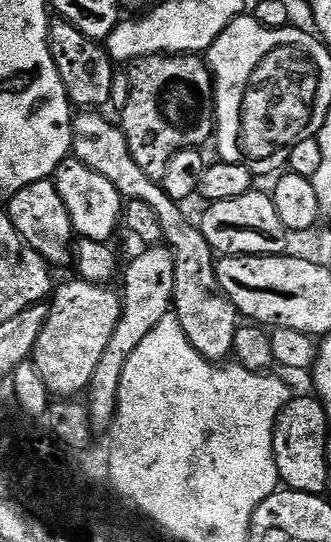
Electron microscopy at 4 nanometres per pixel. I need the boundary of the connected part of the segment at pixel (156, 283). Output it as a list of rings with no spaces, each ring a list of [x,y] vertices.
[[[148,246],[141,256],[132,260],[132,265],[122,272],[124,288],[122,287],[123,308],[119,324],[104,350],[104,355],[96,367],[96,372],[89,385],[86,407],[95,433],[107,433],[115,423],[117,410],[117,394],[120,389],[122,370],[134,349],[154,330],[154,326],[171,313],[174,298],[174,258],[172,250],[167,246]]]

